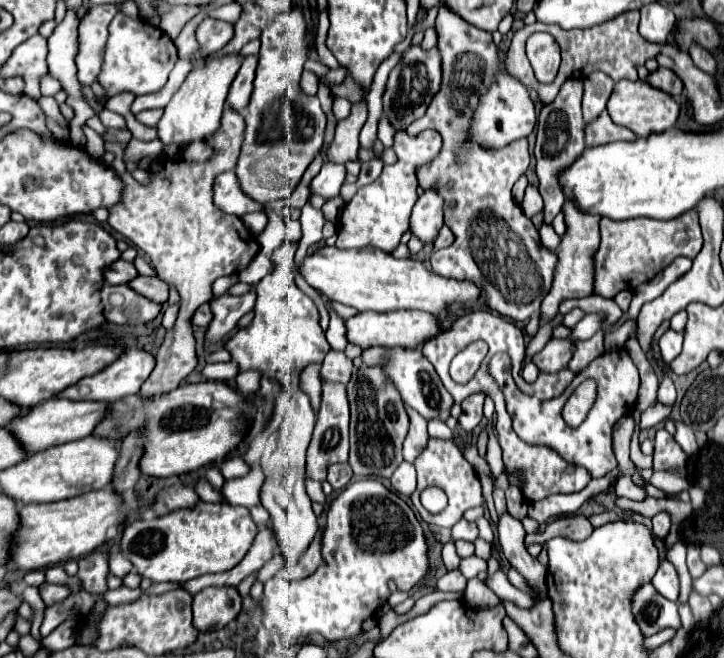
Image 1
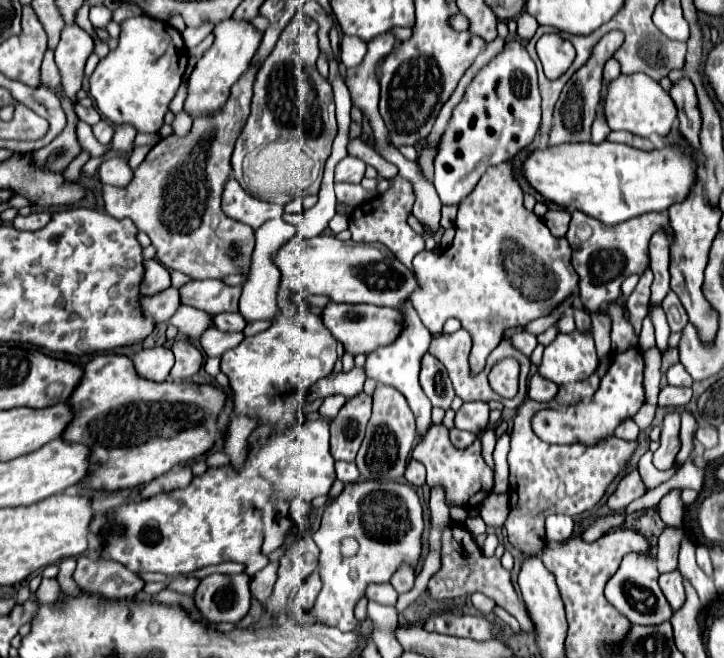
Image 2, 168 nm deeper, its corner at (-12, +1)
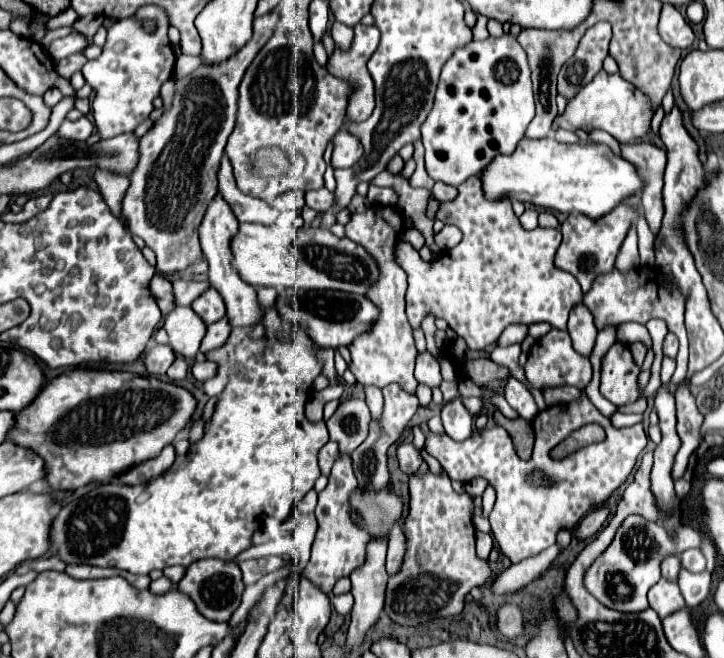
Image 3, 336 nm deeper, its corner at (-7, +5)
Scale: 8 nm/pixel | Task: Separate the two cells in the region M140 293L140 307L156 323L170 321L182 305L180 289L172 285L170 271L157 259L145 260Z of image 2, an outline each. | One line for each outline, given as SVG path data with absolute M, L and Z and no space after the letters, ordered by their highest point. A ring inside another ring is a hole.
M157 259L145 260L145 272L141 285L141 296L155 296L172 285L170 271Z
M171 285L170 288L155 296L141 296L140 307L145 314L150 315L156 323L170 321L170 318L182 305L180 289Z

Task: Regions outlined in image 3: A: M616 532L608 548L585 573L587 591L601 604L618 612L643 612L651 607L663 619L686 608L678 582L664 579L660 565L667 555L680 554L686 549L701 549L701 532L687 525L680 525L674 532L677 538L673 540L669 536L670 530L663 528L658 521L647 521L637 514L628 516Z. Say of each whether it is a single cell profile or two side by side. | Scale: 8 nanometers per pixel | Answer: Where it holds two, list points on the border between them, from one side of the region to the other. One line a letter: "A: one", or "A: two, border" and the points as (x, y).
A: two, border (661, 576), (647, 592), (646, 598), (649, 606)

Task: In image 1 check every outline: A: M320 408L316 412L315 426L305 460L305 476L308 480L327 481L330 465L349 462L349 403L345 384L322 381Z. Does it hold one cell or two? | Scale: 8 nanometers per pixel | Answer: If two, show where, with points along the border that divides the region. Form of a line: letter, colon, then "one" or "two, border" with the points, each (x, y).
A: one

